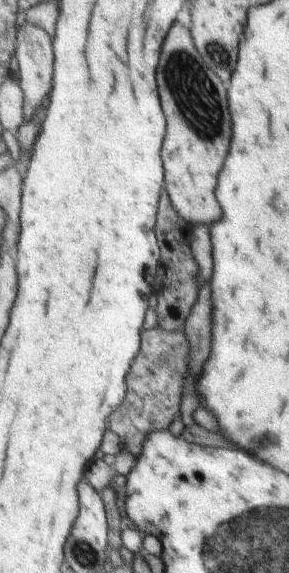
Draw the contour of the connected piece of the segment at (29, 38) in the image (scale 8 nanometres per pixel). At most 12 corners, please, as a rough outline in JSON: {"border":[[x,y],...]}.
{"border":[[24,21],[17,62],[25,122],[52,90],[52,38]]}

